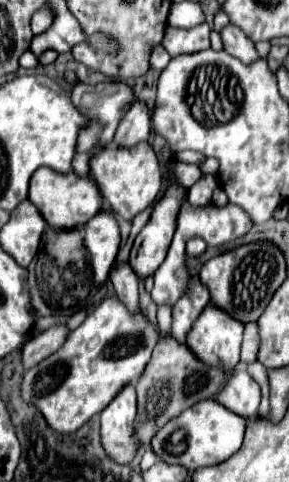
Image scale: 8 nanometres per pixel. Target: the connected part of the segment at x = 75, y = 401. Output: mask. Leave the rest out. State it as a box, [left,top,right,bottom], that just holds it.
[21,298,159,434]

